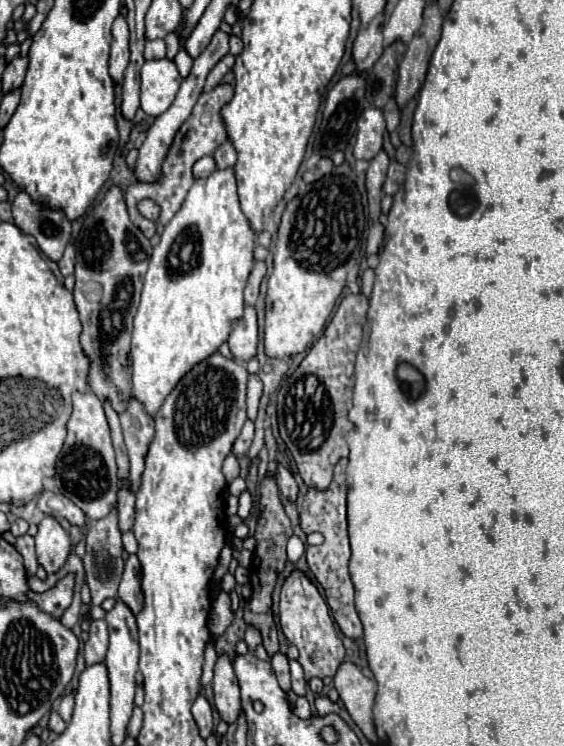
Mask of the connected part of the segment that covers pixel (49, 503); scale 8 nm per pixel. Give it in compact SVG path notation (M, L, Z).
M52 491L40 493L38 509L44 515L66 517L70 521L70 525L76 525L76 527L84 527L86 525L86 515L82 513L82 509L76 507L68 497L64 497L60 493L52 493Z

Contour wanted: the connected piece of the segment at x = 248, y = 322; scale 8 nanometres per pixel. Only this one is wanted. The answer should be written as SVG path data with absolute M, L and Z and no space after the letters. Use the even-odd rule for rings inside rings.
M248 305L244 309L242 319L232 323L228 345L230 345L230 351L236 359L248 361L252 355L256 355L258 325L256 325L256 309L252 305Z

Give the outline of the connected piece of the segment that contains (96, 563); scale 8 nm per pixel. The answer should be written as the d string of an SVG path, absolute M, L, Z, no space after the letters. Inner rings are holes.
M114 509L108 517L94 521L86 535L86 555L82 561L84 561L84 569L86 569L86 581L88 581L88 587L92 593L92 605L102 605L104 599L116 597L122 569L124 569L122 551L124 551L124 547L122 547L120 529L118 529L118 513Z

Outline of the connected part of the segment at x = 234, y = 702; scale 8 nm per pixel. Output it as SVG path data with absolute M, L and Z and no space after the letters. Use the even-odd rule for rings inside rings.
M220 657L214 667L214 705L220 713L220 719L228 725L238 719L242 713L240 705L240 687L238 679L234 675L234 669L228 661L228 657Z

